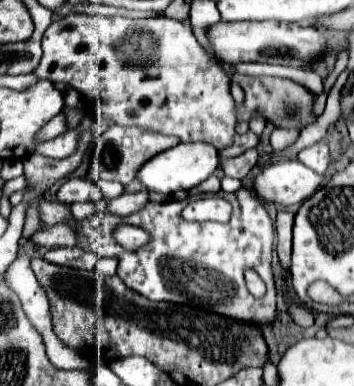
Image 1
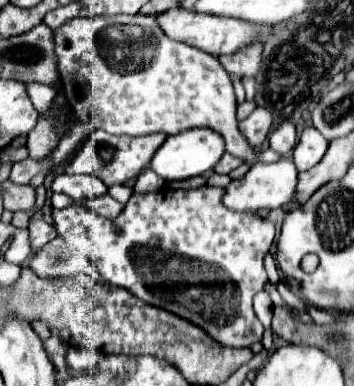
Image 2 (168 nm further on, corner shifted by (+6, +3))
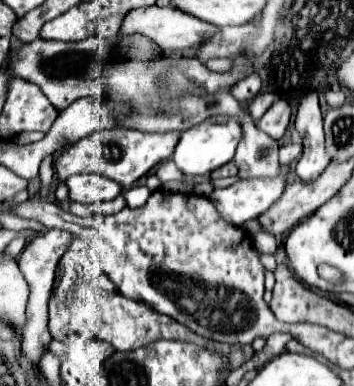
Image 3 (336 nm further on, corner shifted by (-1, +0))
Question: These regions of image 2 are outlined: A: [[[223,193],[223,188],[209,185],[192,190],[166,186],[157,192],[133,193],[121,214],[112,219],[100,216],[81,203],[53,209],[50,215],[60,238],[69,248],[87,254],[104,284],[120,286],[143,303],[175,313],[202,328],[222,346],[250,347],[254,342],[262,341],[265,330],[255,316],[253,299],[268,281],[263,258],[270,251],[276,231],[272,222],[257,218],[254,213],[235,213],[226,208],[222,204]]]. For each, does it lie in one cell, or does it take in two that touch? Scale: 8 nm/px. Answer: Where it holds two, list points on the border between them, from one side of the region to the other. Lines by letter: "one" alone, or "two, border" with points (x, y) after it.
A: one

